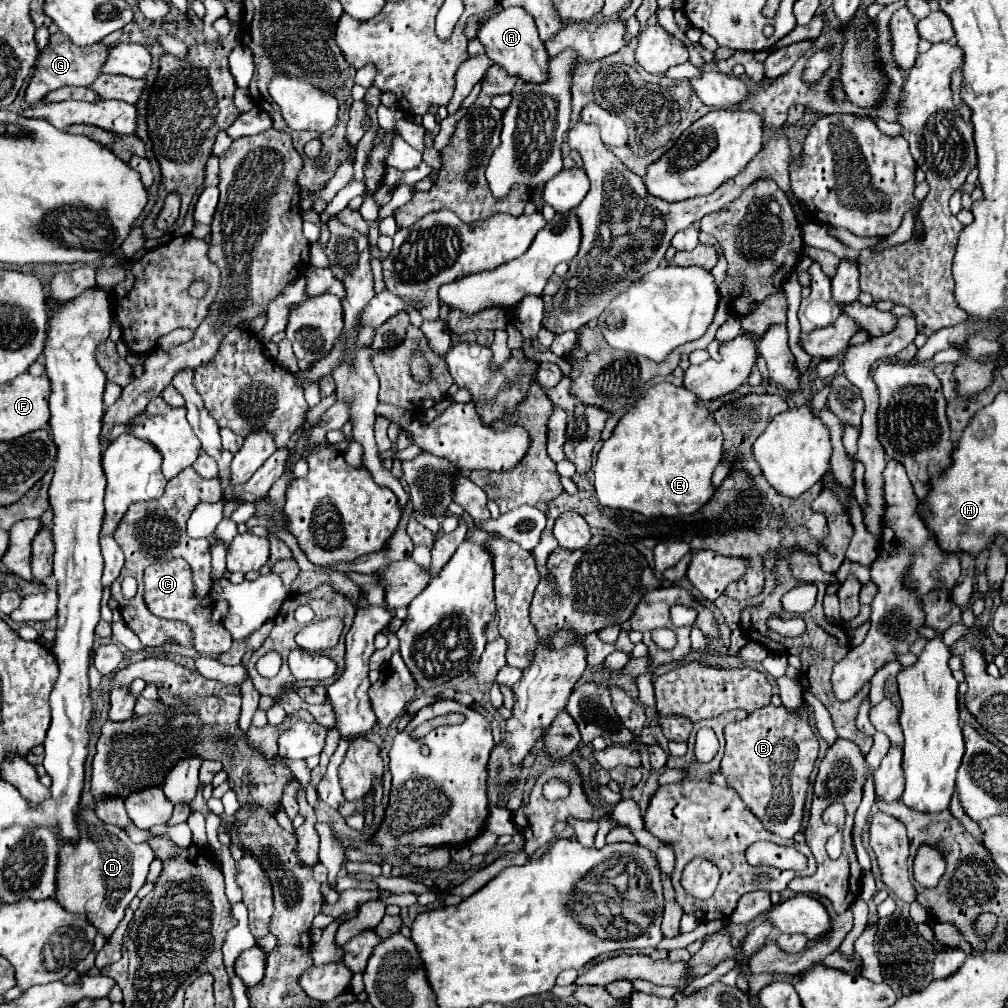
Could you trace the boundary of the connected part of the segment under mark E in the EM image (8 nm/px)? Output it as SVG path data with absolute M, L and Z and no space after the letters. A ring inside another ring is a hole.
M657 384L653 388L647 390L647 394L619 420L613 436L609 440L603 442L603 448L599 450L597 454L597 464L593 466L593 474L595 474L595 490L597 490L597 500L601 506L607 506L607 508L617 508L617 510L629 510L629 512L637 512L637 514L643 514L643 516L649 516L649 518L657 518L657 516L691 516L695 514L697 510L701 510L715 494L715 486L711 482L711 476L713 476L713 470L715 466L719 464L721 460L721 454L723 454L723 432L721 428L717 426L715 418L709 414L709 410L705 410L701 406L701 402L697 400L697 396L693 392L689 392L687 388L681 388L681 386L673 386L673 384Z

